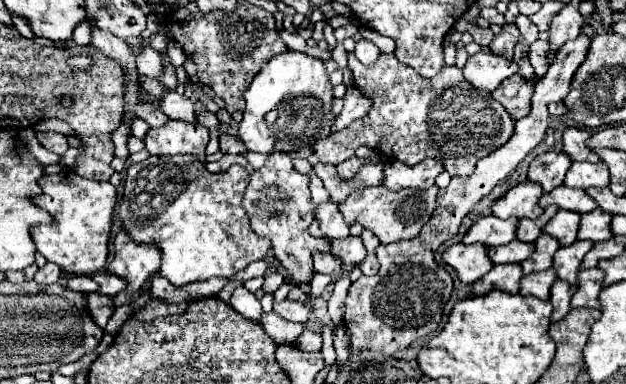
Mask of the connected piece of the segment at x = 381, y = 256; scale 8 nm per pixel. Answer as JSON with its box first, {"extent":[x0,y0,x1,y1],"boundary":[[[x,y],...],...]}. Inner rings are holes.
{"extent":[344,36,590,356],"boundary":[[[578,36],[574,40],[568,40],[558,50],[556,62],[552,62],[546,76],[536,82],[534,96],[532,96],[532,110],[528,116],[516,122],[514,136],[502,148],[482,158],[476,164],[472,176],[468,178],[454,176],[450,184],[438,192],[436,210],[432,212],[432,218],[416,238],[378,246],[376,256],[380,260],[380,272],[370,278],[362,276],[348,290],[344,326],[350,332],[350,344],[352,344],[350,356],[356,356],[366,350],[394,356],[396,352],[412,346],[414,340],[424,338],[438,328],[442,320],[442,310],[452,292],[452,276],[446,270],[440,270],[438,262],[434,260],[440,244],[444,244],[454,234],[458,234],[462,218],[474,208],[474,204],[486,194],[490,194],[490,190],[498,182],[502,182],[510,172],[514,172],[514,168],[530,154],[530,150],[538,146],[548,126],[548,110],[546,110],[548,102],[560,102],[570,92],[572,74],[584,62],[588,48],[590,48],[590,38]]]}

